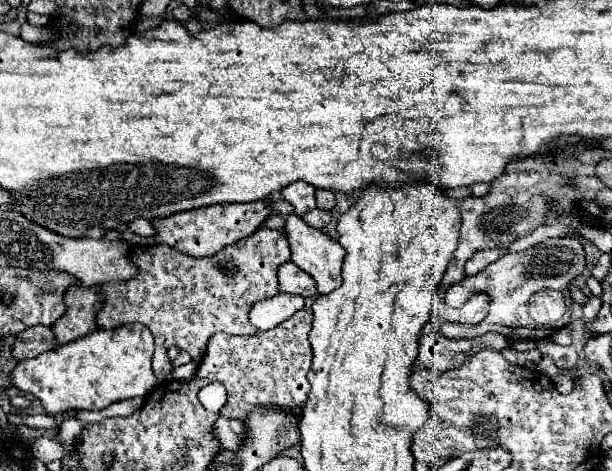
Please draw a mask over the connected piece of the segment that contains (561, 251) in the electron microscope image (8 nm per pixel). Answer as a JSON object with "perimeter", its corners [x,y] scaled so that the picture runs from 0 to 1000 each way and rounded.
{"perimeter":[[[904,505],[855,535],[832,535],[812,556],[799,561],[776,586],[760,586],[750,603],[734,607],[730,645],[737,654],[757,650],[773,624],[789,620],[799,633],[796,675],[783,692],[721,688],[714,701],[727,718],[776,718],[796,705],[815,705],[835,726],[842,722],[891,722],[910,696],[920,696],[933,671],[930,603],[956,565],[956,531],[943,505]]]}

